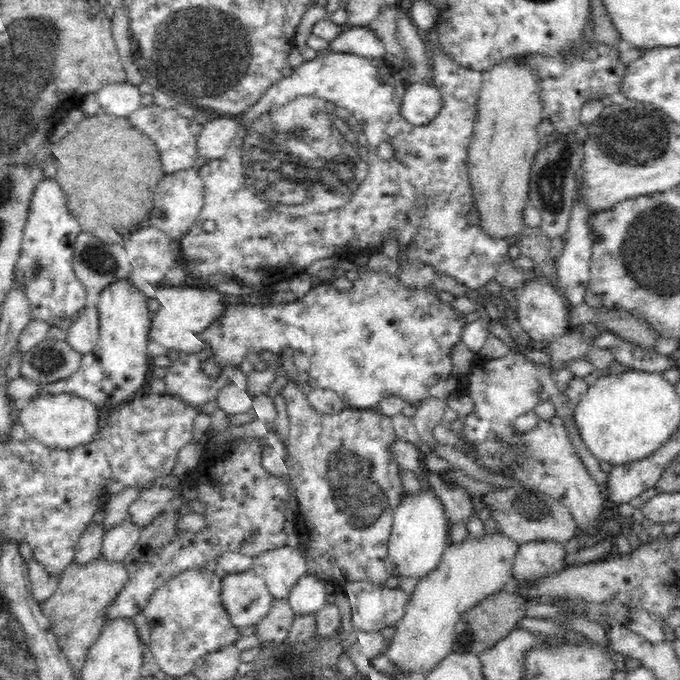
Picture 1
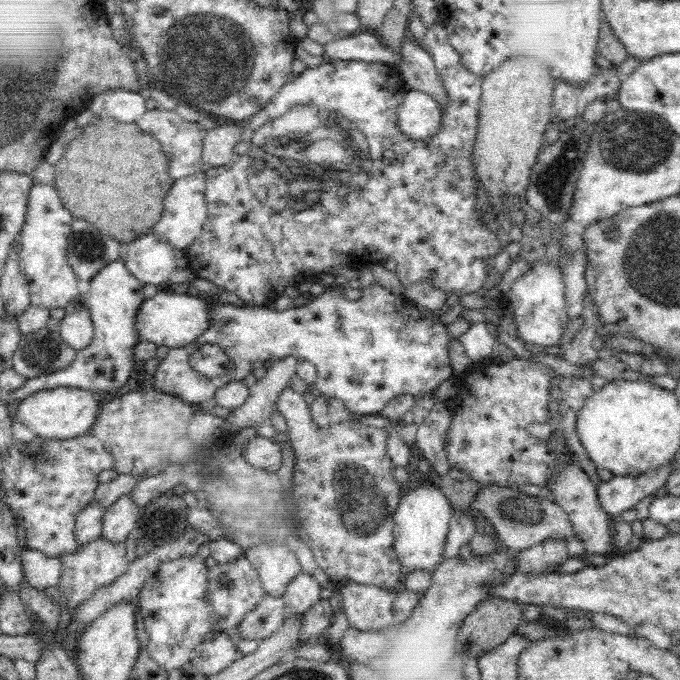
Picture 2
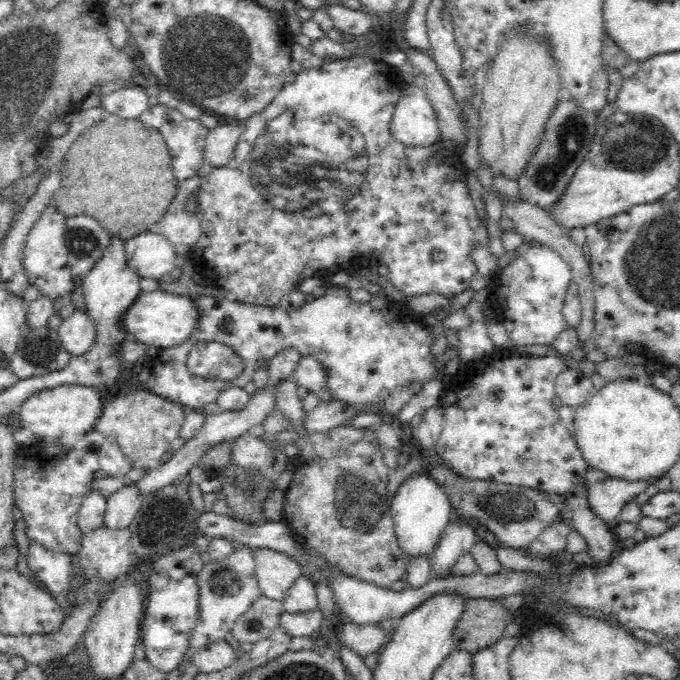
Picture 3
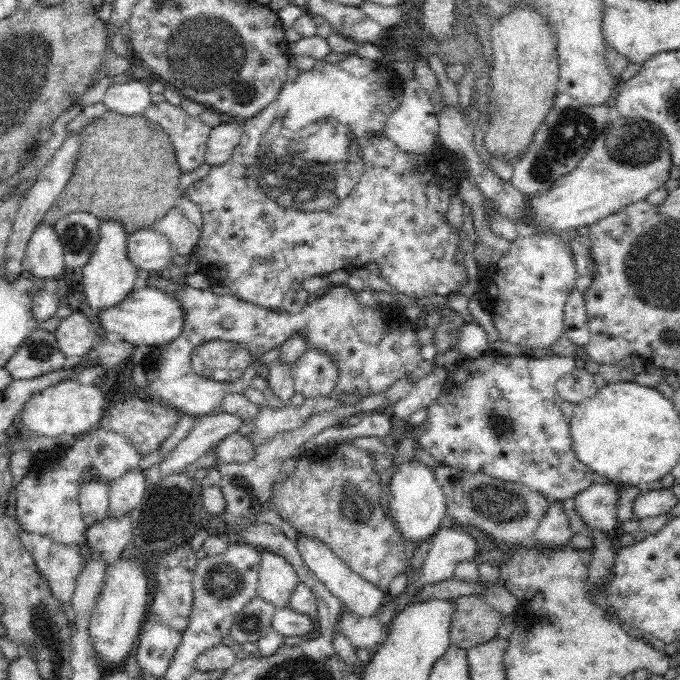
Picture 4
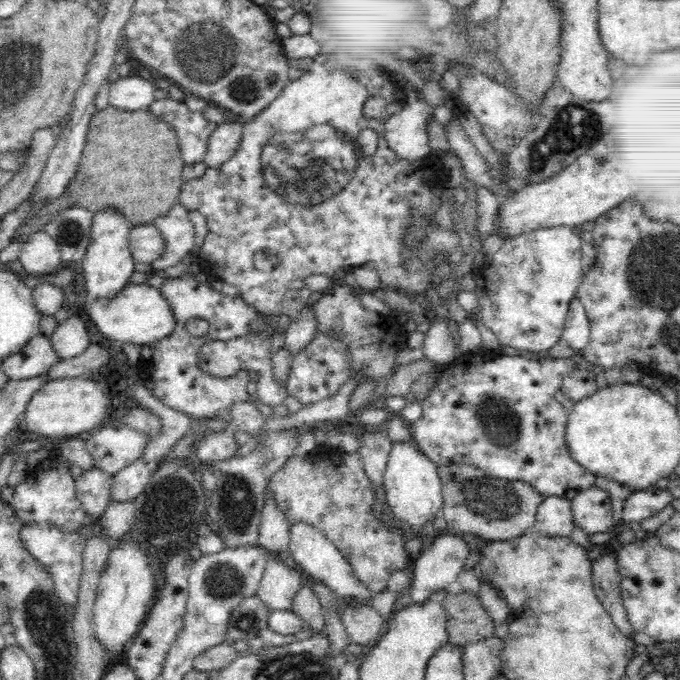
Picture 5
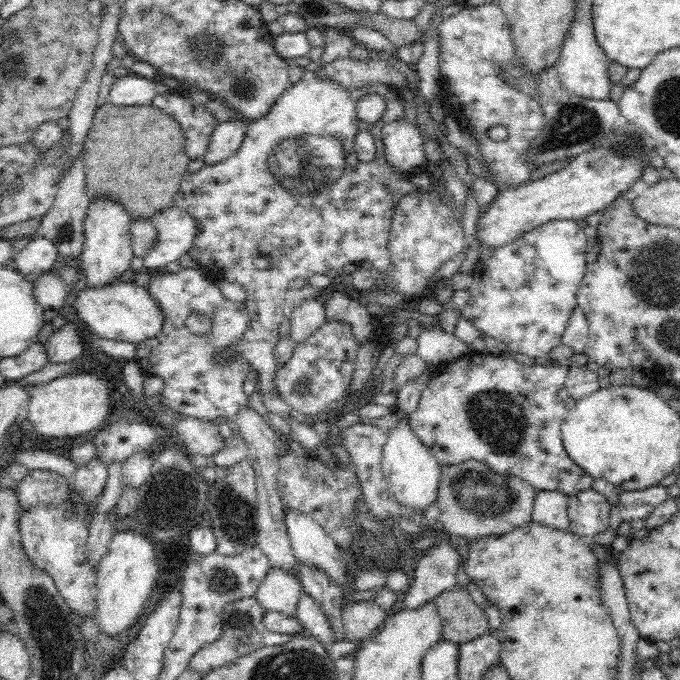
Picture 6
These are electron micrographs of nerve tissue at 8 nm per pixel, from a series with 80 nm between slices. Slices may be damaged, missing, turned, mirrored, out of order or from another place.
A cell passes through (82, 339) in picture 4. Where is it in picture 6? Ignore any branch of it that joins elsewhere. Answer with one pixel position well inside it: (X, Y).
(67, 345)

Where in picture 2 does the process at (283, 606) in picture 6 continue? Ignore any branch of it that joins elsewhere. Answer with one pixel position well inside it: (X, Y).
(277, 566)

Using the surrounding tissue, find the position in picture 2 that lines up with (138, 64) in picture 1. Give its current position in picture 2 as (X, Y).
(142, 71)

